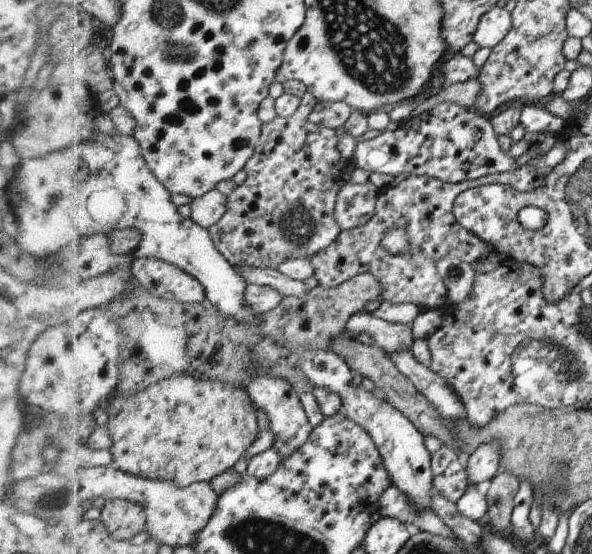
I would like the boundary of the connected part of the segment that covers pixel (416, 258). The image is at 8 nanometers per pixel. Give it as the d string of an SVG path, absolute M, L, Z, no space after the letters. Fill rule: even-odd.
M527 163L513 172L495 173L460 183L441 182L425 175L410 175L396 186L380 190L375 212L365 226L342 231L332 244L311 258L318 284L323 288L335 288L358 274L369 272L381 285L383 301L391 304L415 304L425 311L444 308L447 289L438 275L437 262L444 256L452 255L472 264L494 250L457 222L453 213L455 198L460 192L474 186L493 183L509 184L515 190L531 192L545 184L545 175L539 168L540 166ZM393 228L407 230L411 244L411 250L407 254L395 256L379 246L383 234Z

